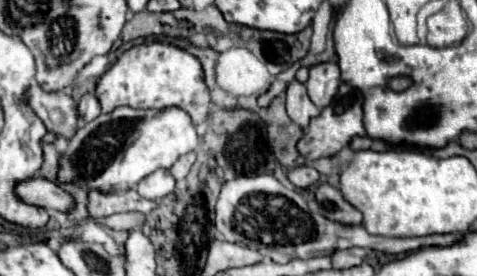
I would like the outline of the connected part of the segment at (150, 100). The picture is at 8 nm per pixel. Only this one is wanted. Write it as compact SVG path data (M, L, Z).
M142 44L126 50L116 64L100 78L96 86L96 96L102 104L102 112L112 112L118 106L132 106L132 108L166 108L176 106L190 112L194 124L202 124L210 114L210 94L202 78L202 68L196 60L180 60L168 56L166 68L168 72L160 78L160 56L172 44Z

